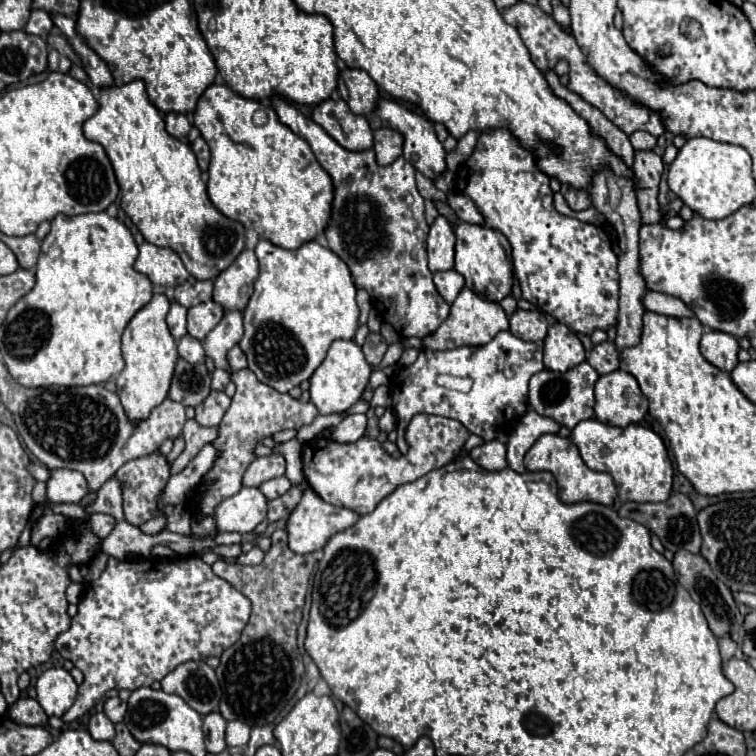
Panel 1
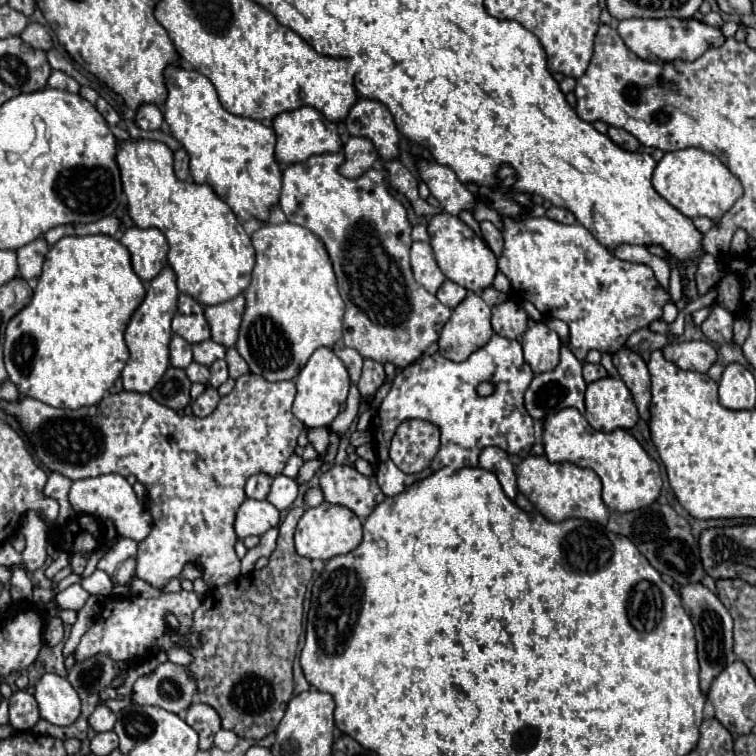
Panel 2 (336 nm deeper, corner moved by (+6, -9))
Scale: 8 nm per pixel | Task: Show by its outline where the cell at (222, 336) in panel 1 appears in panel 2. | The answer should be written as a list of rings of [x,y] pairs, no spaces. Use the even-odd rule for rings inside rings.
[[[212,339],[192,345],[192,351],[194,351],[194,361],[200,365],[206,365],[206,367],[210,367],[216,359],[224,359],[224,355],[226,355],[226,349],[218,343],[214,343]]]

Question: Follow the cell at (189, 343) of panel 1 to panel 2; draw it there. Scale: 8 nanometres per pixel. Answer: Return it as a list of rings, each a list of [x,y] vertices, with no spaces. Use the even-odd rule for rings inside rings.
[[[190,363],[186,369],[186,375],[192,383],[202,383],[202,385],[208,385],[208,379],[210,379],[208,367],[204,367],[200,363]]]

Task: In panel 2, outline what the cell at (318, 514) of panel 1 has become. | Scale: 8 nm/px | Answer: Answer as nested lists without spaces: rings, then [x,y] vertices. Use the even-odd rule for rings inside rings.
[[[324,501],[318,507],[306,509],[302,519],[298,521],[294,539],[296,539],[296,551],[300,555],[304,555],[308,559],[328,561],[334,555],[350,553],[352,549],[356,549],[360,545],[360,541],[362,541],[362,521],[348,507],[332,505],[332,503]]]

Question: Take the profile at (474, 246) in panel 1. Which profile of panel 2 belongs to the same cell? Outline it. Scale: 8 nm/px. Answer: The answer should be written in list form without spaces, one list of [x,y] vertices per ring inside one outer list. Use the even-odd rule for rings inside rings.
[[[438,213],[428,223],[428,235],[436,263],[450,281],[462,285],[468,291],[482,291],[492,285],[494,275],[498,271],[498,259],[488,249],[488,245],[462,219],[450,213]]]

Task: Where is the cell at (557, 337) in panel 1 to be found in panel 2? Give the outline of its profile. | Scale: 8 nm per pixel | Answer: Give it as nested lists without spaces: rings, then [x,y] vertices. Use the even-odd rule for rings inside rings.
[[[534,323],[530,325],[522,339],[522,351],[524,361],[532,367],[532,371],[546,373],[552,371],[560,361],[560,339],[556,331],[552,331],[546,323]]]

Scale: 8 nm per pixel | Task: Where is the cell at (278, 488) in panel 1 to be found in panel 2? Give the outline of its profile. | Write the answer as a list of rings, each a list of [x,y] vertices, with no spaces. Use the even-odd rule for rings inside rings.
[[[276,475],[272,489],[268,493],[268,501],[276,507],[276,509],[288,509],[292,507],[294,499],[298,495],[298,483],[292,477],[286,475]]]

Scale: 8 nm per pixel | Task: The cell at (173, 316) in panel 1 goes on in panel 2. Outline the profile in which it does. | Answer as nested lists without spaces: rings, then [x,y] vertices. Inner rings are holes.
[[[174,335],[170,343],[170,363],[172,367],[180,367],[180,369],[186,369],[192,363],[190,343],[178,335]]]

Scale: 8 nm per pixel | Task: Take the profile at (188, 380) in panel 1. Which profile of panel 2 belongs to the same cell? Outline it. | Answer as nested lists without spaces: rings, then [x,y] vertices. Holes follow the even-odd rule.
[[[168,367],[164,377],[150,391],[150,397],[156,399],[160,405],[166,405],[174,411],[182,411],[190,403],[190,385],[192,383],[186,377],[184,369]]]

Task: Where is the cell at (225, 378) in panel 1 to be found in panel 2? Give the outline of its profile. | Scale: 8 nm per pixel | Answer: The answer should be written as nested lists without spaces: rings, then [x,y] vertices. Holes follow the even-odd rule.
[[[220,359],[220,361],[212,363],[212,365],[210,365],[210,373],[212,373],[212,377],[210,377],[210,387],[218,389],[218,387],[228,379],[228,367],[226,367],[226,361]]]

